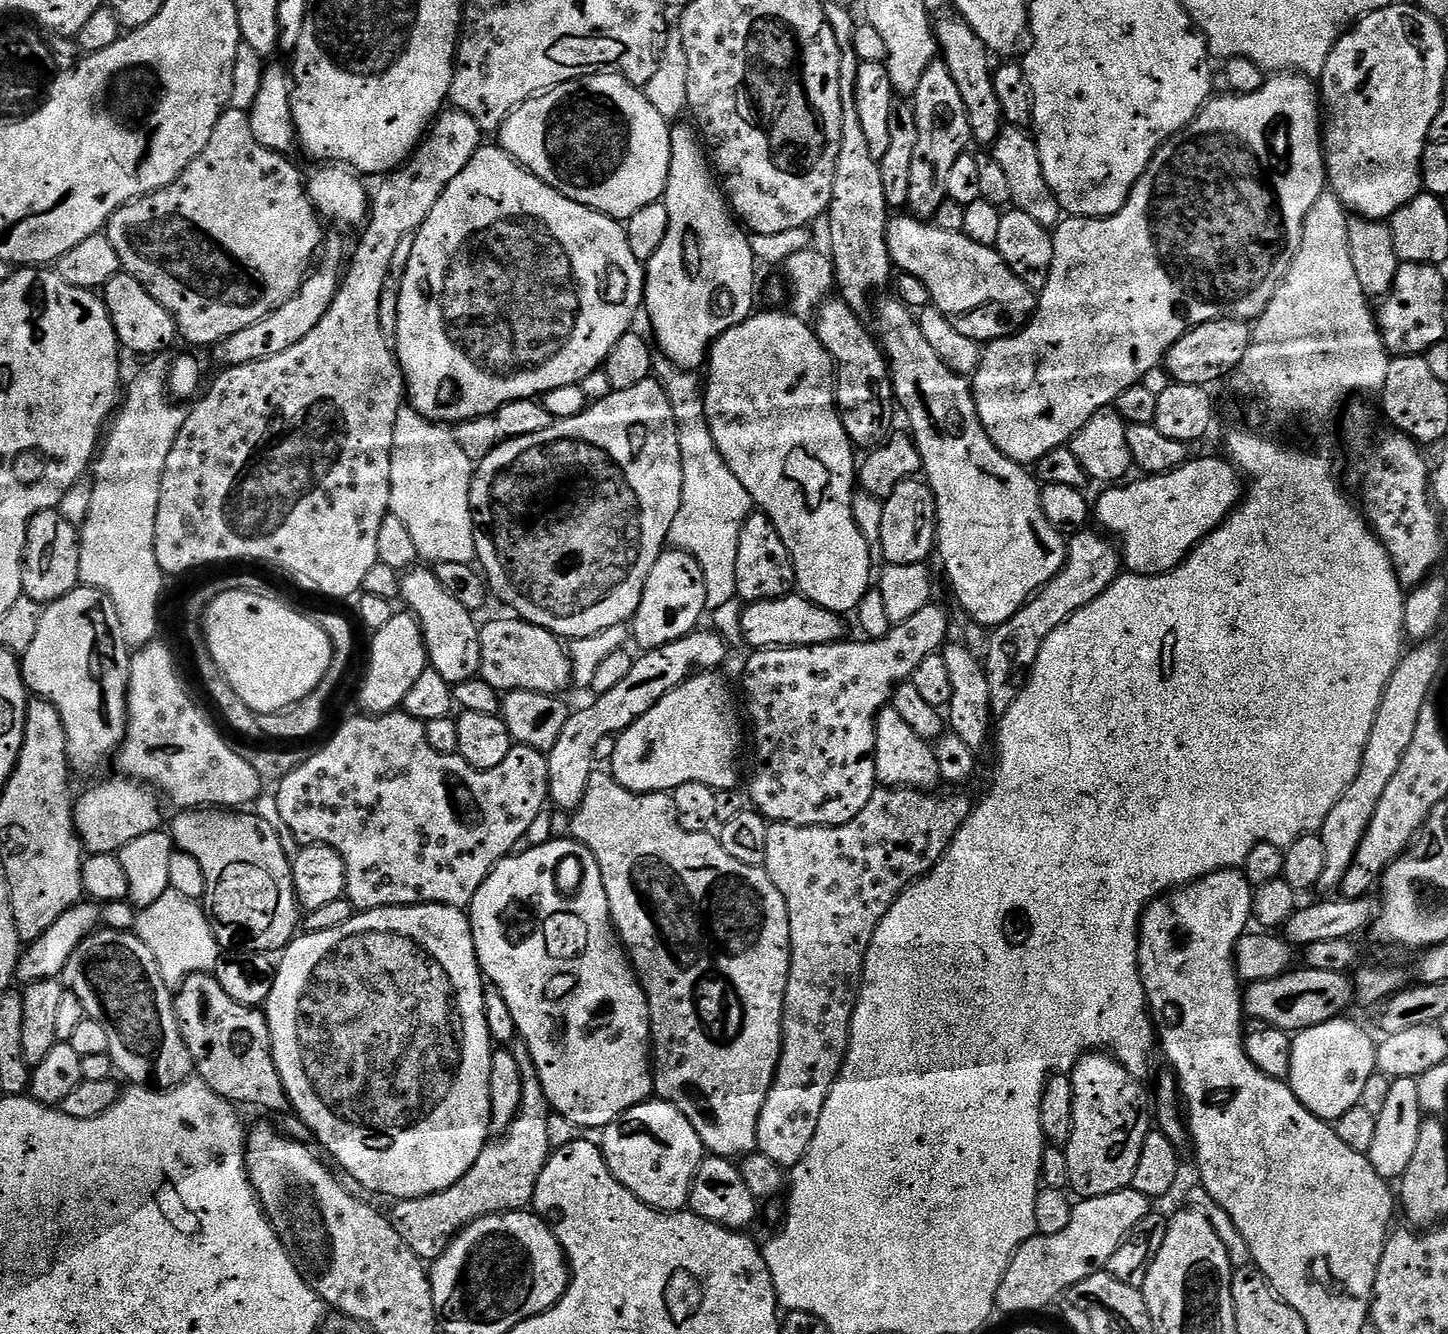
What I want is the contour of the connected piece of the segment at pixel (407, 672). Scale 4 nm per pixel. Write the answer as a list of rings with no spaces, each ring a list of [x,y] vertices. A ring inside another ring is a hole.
[[[397,611],[396,616],[371,637],[372,653],[368,656],[368,677],[360,688],[360,704],[365,713],[373,716],[397,711],[403,705],[406,694],[410,694],[410,686],[414,686],[425,668],[429,667],[420,623],[415,616],[403,611]]]

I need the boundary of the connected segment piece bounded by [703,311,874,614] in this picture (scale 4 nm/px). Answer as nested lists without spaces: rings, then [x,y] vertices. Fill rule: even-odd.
[[[784,311],[785,313],[759,312],[749,316],[738,326],[726,330],[726,334],[712,341],[712,350],[708,353],[706,361],[708,380],[706,376],[706,383],[703,385],[704,409],[710,426],[710,434],[714,434],[714,442],[726,466],[730,466],[734,478],[738,478],[738,482],[746,486],[746,494],[750,494],[753,505],[768,516],[774,530],[778,530],[778,538],[782,538],[796,571],[796,588],[799,595],[805,596],[810,602],[831,612],[852,614],[855,613],[869,588],[873,587],[872,556],[874,552],[866,546],[866,538],[862,538],[862,532],[858,530],[858,524],[854,522],[852,498],[858,488],[858,456],[855,456],[857,453],[854,451],[854,445],[842,426],[840,410],[836,406],[832,355],[822,346],[822,342],[816,337],[813,325],[809,321],[800,320],[787,311]]]

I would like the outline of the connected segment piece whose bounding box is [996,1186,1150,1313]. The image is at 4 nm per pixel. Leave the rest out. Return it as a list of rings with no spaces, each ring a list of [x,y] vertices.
[[[1131,1186],[1114,1194],[1089,1196],[1072,1209],[1070,1226],[1062,1234],[1035,1235],[1019,1248],[998,1286],[997,1309],[1004,1312],[1036,1312],[1047,1304],[1055,1305],[1067,1288],[1074,1287],[1088,1276],[1103,1272],[1110,1254],[1122,1246],[1126,1234],[1150,1214],[1150,1197]]]

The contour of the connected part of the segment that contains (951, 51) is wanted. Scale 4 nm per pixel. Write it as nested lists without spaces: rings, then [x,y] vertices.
[[[956,14],[951,15],[940,18],[945,18],[945,20],[935,21],[934,31],[938,52],[944,65],[950,70],[954,83],[958,86],[958,94],[962,94],[962,102],[966,106],[966,118],[970,122],[973,141],[977,145],[980,143],[980,146],[990,146],[998,138],[1002,127],[1000,103],[994,94],[992,85],[994,72],[991,67],[988,69],[990,53],[982,39],[978,38],[964,19]]]

